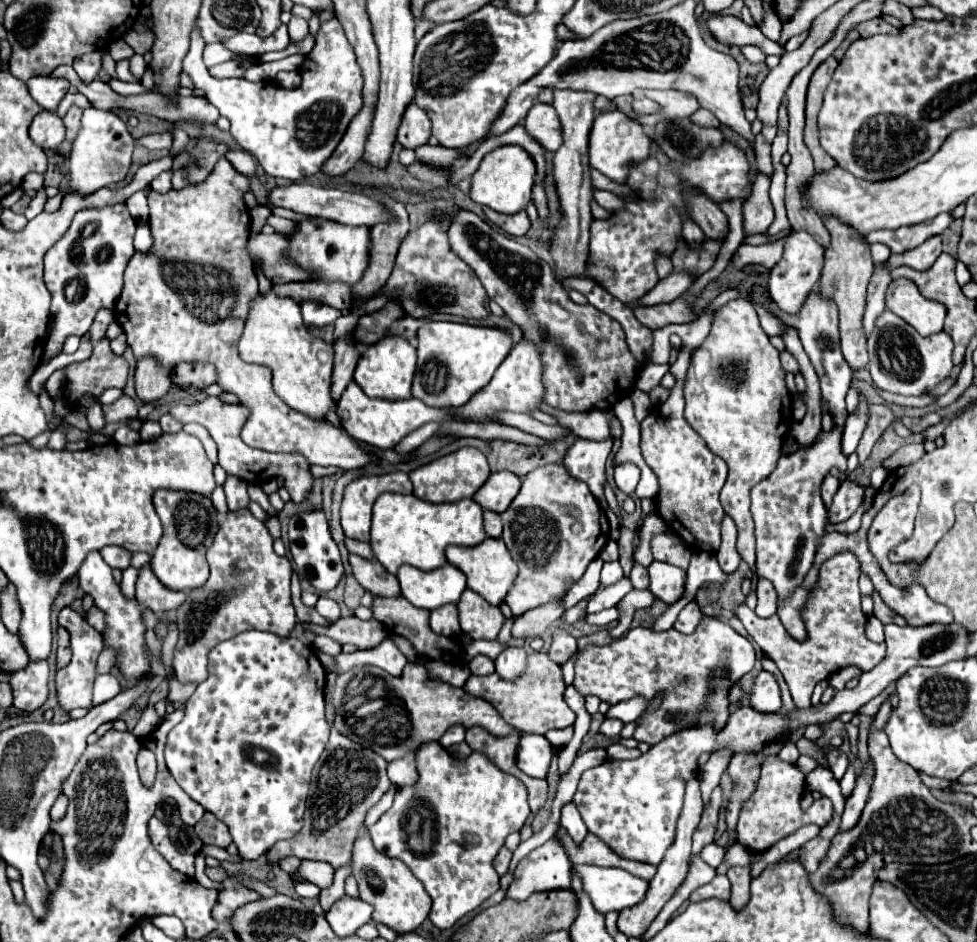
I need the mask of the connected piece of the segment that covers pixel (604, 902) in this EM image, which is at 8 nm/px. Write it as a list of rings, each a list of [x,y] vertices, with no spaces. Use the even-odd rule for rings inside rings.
[[[580,864],[576,866],[576,872],[582,878],[584,892],[590,896],[594,908],[602,914],[610,910],[620,912],[624,908],[638,906],[642,898],[646,898],[646,890],[650,884],[648,880],[620,868]]]

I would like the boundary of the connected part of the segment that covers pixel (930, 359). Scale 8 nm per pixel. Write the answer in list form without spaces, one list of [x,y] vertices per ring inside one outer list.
[[[884,310],[876,318],[876,326],[868,338],[868,372],[874,384],[882,390],[904,396],[920,396],[924,392],[932,392],[950,374],[950,370],[954,368],[952,348],[952,338],[946,332],[938,332],[924,338],[900,316],[892,314],[890,310]]]

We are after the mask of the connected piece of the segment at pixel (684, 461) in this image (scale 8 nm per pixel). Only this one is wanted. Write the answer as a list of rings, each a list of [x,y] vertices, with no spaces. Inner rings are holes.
[[[704,310],[696,322],[686,324],[684,328],[676,328],[674,334],[682,338],[682,348],[670,370],[678,372],[678,380],[670,390],[670,398],[656,408],[658,416],[646,416],[642,422],[642,454],[660,480],[656,508],[670,530],[674,530],[688,546],[704,552],[716,552],[721,545],[724,510],[720,506],[718,494],[726,482],[728,468],[726,462],[722,462],[722,458],[712,454],[706,442],[702,442],[702,438],[694,434],[690,424],[684,420],[684,376],[692,352],[706,340],[710,324],[712,324],[712,314]]]

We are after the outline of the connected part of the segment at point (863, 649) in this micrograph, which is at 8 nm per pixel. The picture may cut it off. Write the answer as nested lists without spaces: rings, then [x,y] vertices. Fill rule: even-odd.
[[[842,552],[828,558],[820,566],[818,580],[808,594],[802,608],[802,622],[806,626],[806,640],[792,638],[782,622],[774,618],[758,618],[746,604],[738,606],[738,618],[754,638],[754,642],[776,662],[782,672],[790,696],[796,708],[810,708],[810,696],[818,682],[828,680],[836,670],[854,666],[860,672],[870,672],[886,654],[886,644],[870,642],[864,636],[866,614],[860,610],[860,590],[858,590],[860,562],[854,552]]]

